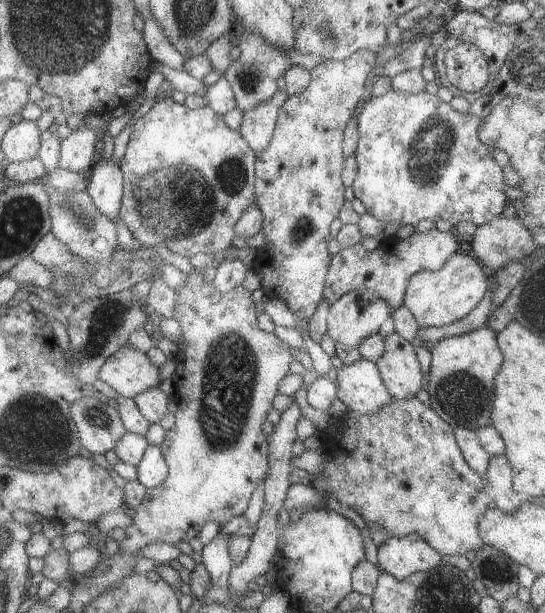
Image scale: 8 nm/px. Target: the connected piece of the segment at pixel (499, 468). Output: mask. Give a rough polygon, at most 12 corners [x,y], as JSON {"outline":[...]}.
{"outline":[[506,454],[491,456],[486,477],[496,506],[514,513],[523,496],[514,489]]}

